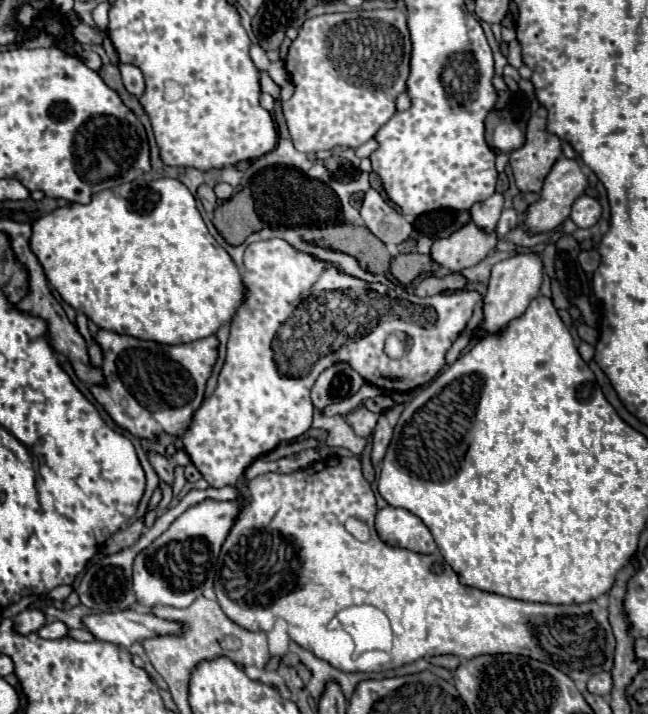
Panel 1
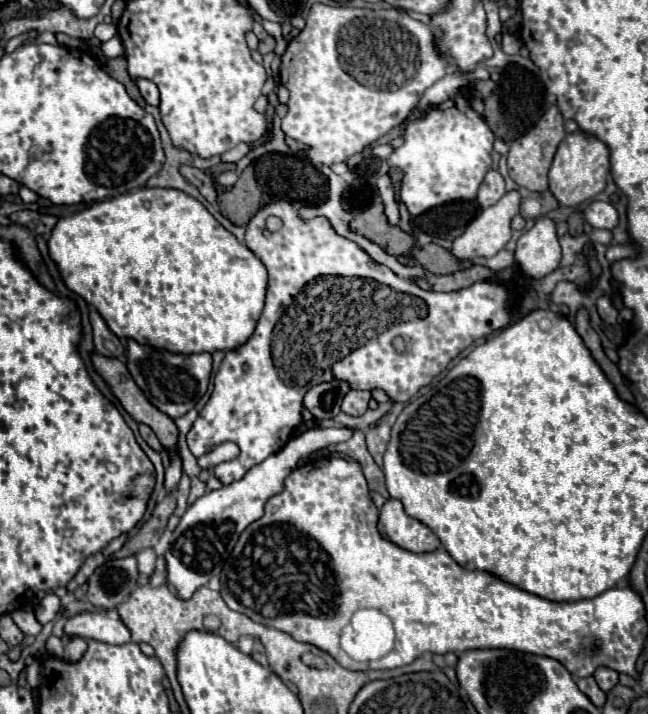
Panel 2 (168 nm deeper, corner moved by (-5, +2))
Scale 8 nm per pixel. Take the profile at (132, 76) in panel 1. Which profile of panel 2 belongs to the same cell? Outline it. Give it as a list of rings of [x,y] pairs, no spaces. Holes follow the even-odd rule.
[[[137,79],[137,87],[149,105],[155,105],[155,107],[159,105],[159,89],[155,83],[151,83],[147,79]]]

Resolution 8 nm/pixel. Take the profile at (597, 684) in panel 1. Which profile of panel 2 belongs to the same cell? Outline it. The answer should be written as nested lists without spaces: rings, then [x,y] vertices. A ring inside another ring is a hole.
[[[599,667],[595,673],[593,673],[597,685],[603,689],[603,691],[609,691],[617,681],[619,681],[619,673],[613,671],[613,669],[607,669],[607,667]]]

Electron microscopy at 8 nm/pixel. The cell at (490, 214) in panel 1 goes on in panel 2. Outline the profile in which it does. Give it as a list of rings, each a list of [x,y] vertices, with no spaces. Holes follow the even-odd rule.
[[[489,169],[485,173],[485,179],[481,183],[481,189],[479,189],[479,195],[477,195],[477,201],[481,207],[489,207],[493,203],[497,203],[505,193],[505,181],[501,177],[499,171],[495,169]]]

